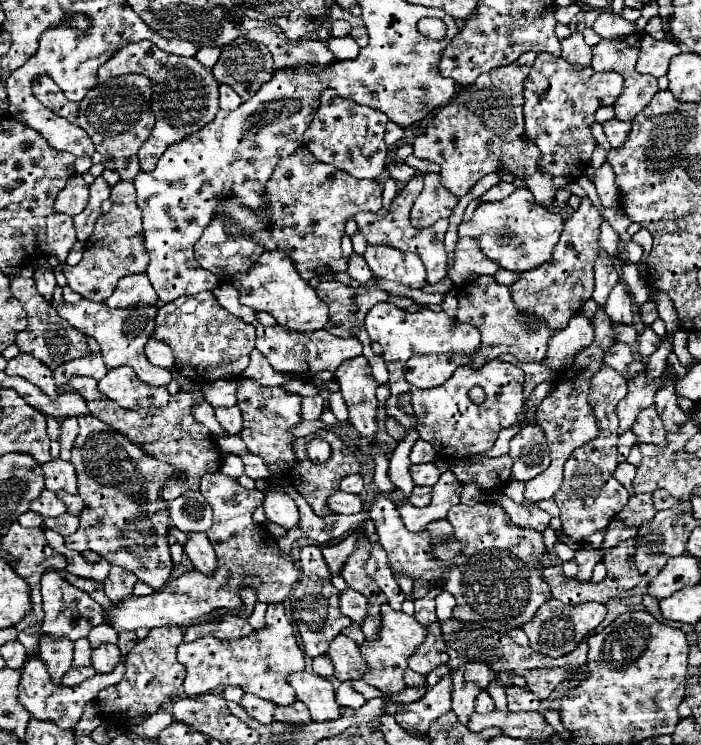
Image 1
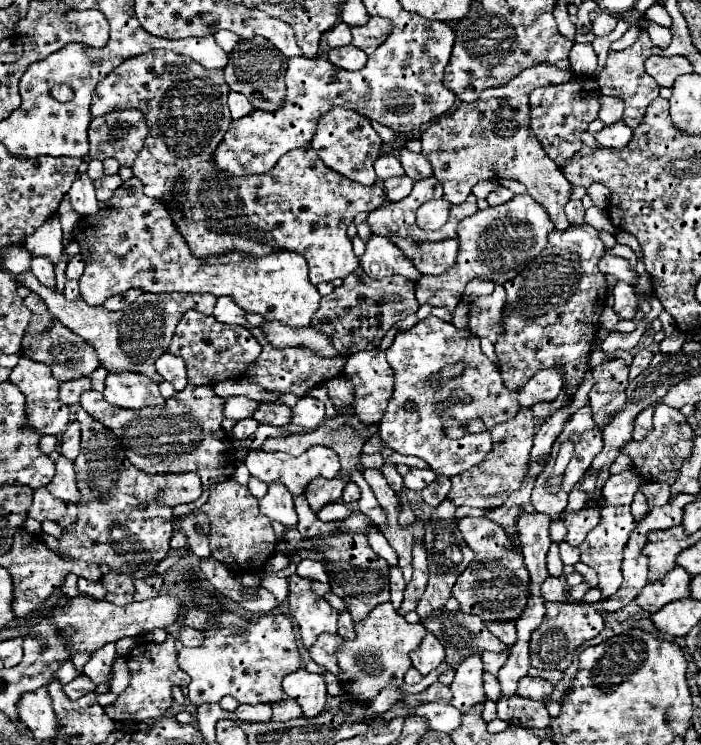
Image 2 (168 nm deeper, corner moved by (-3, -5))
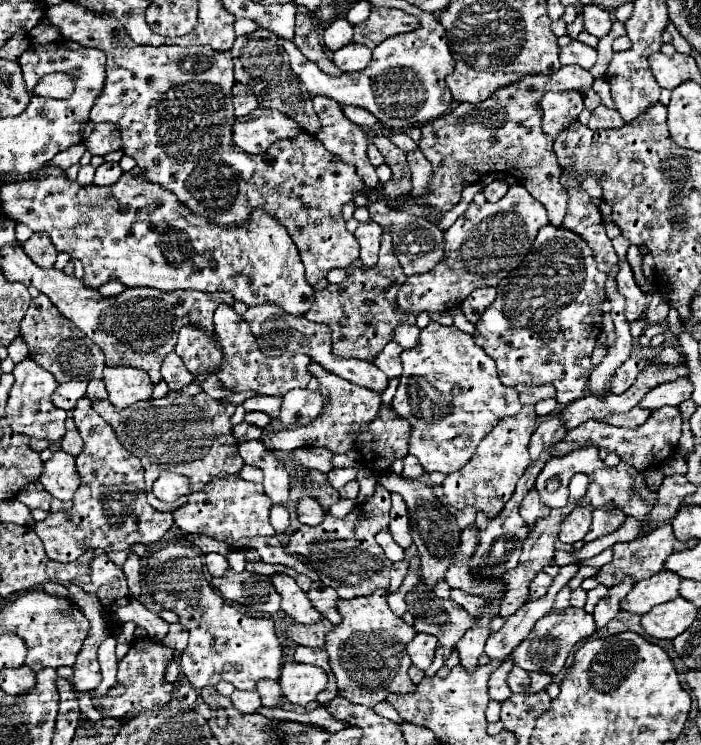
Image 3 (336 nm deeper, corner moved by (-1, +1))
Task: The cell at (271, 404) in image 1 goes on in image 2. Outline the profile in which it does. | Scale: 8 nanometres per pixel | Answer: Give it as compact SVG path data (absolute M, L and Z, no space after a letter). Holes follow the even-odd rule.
M259 403L253 413L253 419L265 425L289 425L291 417L291 407L285 403Z

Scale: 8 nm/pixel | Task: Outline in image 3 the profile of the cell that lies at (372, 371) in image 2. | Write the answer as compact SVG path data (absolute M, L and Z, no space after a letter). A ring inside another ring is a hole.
M391 341L391 343L385 345L385 349L381 351L381 355L375 359L375 365L385 375L389 375L389 379L391 377L399 377L401 375L401 359L399 359L401 353L403 353L403 347Z

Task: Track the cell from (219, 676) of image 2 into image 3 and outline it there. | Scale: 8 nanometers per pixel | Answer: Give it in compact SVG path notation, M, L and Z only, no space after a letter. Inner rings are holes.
M167 543L141 557L141 585L163 609L177 613L179 623L189 631L189 647L181 655L181 669L195 689L229 681L235 689L253 691L259 679L279 679L283 649L279 645L275 623L239 613L221 599L203 573L201 551Z

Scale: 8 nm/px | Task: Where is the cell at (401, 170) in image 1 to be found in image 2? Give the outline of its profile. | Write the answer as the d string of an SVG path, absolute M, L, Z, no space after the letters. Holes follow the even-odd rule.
M381 155L375 161L375 173L377 173L379 181L385 181L389 177L399 177L405 171L403 171L403 167L401 167L401 163L399 163L397 157L393 157L393 155Z

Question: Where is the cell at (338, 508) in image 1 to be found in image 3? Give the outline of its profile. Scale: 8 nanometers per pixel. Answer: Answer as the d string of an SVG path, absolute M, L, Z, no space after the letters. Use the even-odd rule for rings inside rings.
M301 497L297 503L297 519L305 525L319 525L325 517L321 505L313 497Z

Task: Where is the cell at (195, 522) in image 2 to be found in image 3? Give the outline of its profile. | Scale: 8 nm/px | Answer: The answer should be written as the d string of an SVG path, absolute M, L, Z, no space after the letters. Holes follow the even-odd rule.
M209 553L209 555L203 555L203 561L205 561L205 565L213 577L225 577L229 571L229 563L223 555Z

